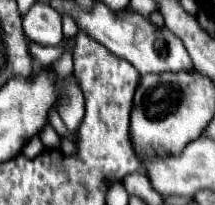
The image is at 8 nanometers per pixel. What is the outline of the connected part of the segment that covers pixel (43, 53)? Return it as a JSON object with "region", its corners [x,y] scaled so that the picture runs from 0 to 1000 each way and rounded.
{"region":[[[144,205],[135,224],[144,224],[144,263],[153,263],[163,302],[191,312],[191,322],[265,302],[265,293],[293,273],[293,254],[302,254],[302,215],[274,215],[265,234],[191,234],[191,224],[163,224],[163,215]]]}

